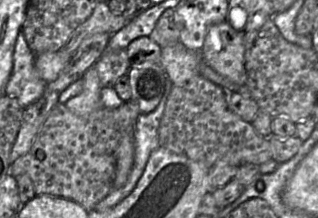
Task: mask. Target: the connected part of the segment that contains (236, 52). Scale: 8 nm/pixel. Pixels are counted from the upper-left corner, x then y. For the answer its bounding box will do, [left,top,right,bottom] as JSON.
[201,21,246,87]

